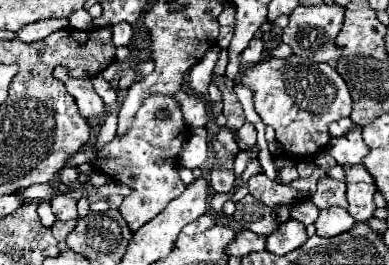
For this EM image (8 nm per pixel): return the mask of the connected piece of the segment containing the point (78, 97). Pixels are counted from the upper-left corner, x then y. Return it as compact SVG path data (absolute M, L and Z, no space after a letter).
M66 76L64 82L66 82L68 92L74 96L76 104L78 104L80 114L82 114L88 122L100 122L106 112L104 112L104 102L102 102L102 98L98 96L98 92L96 92L94 86L92 86L92 80L88 80L88 78L78 78L78 80L74 80L74 78Z

